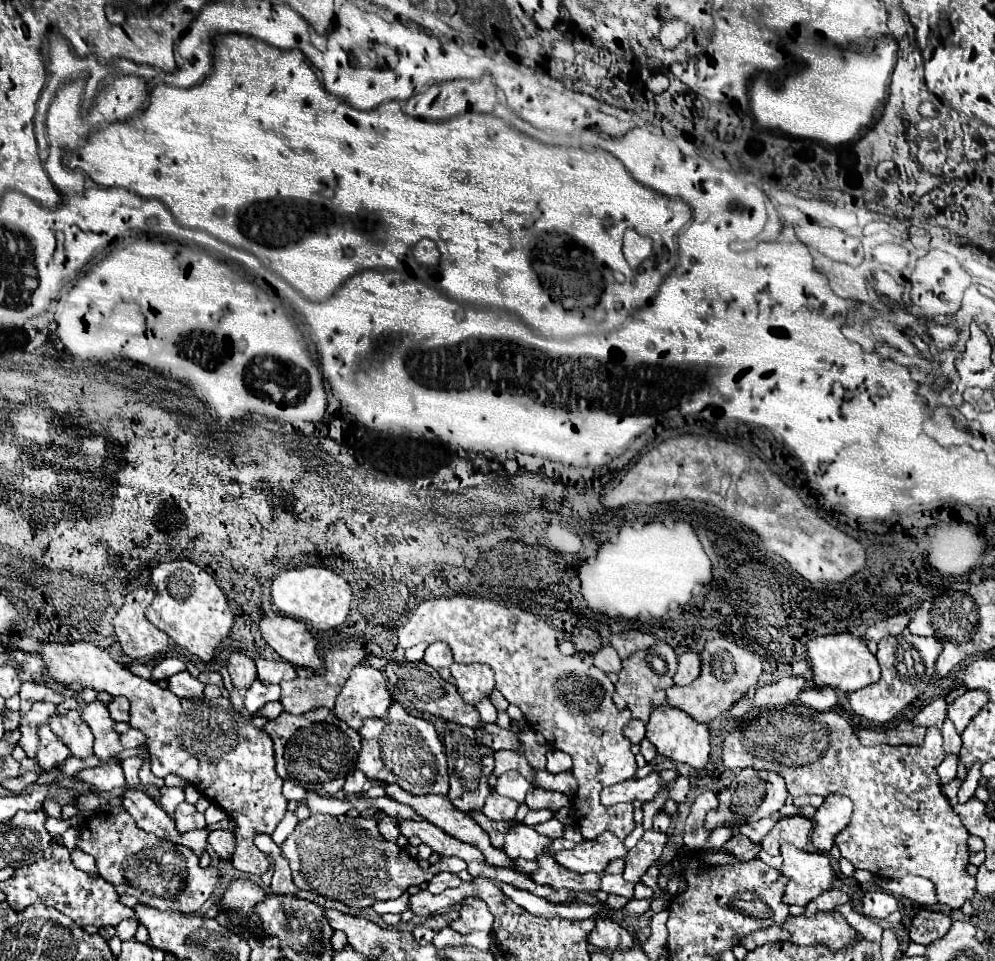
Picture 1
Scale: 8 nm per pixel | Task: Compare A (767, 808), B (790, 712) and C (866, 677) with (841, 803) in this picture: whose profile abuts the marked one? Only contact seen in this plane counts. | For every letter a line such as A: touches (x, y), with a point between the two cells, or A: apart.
A: apart
B: touches (851, 812)
C: apart

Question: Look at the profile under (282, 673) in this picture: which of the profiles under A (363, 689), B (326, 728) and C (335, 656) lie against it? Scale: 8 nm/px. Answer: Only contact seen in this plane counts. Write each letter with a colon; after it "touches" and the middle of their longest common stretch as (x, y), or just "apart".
A: apart
B: apart
C: touches (289, 680)

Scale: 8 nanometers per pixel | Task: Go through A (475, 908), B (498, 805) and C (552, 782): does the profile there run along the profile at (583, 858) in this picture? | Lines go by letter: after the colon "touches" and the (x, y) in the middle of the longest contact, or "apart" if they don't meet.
A: apart
B: apart
C: apart

